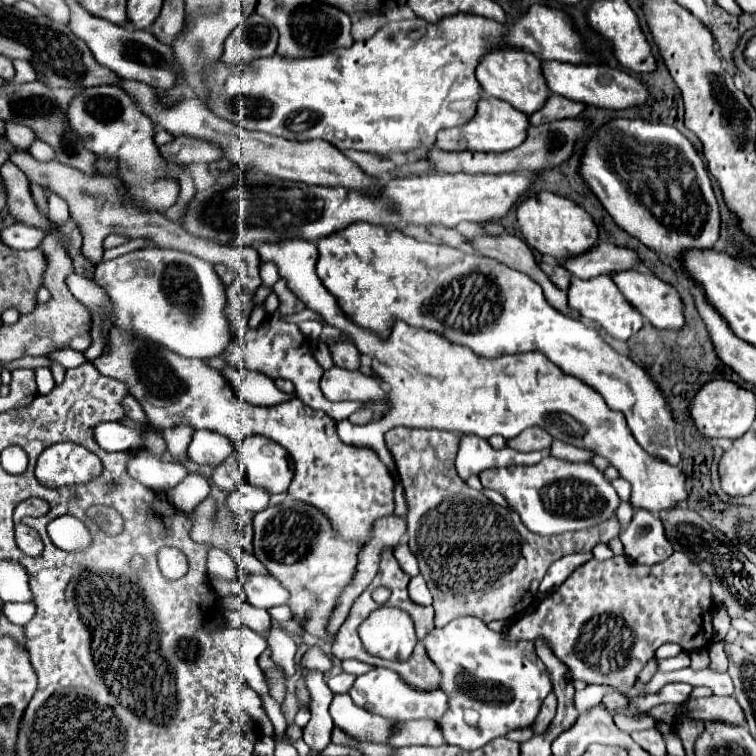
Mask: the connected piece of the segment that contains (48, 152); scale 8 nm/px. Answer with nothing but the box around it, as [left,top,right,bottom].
[28,140,54,162]

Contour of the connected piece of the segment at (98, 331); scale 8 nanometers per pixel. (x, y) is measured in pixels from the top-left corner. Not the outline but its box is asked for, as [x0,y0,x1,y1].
[66,274,114,360]

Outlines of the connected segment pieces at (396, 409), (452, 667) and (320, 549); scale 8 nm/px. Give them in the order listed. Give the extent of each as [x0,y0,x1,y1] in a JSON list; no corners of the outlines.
[[258,238,688,512],[424,616,554,750],[254,500,362,644]]

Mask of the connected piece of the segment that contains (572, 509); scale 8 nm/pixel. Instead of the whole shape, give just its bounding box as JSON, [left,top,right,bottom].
[480,456,620,534]

